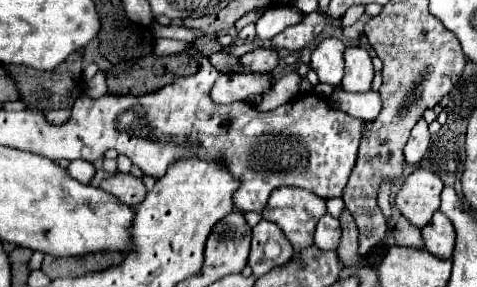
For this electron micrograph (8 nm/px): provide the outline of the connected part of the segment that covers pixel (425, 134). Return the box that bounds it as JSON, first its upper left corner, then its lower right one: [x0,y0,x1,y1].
[405,119,431,165]

